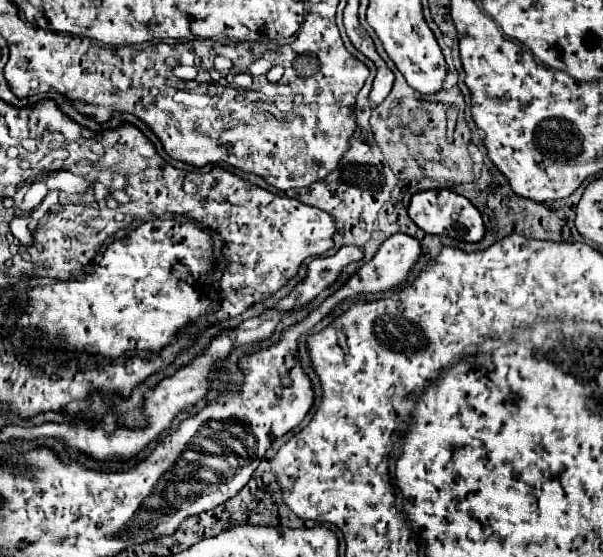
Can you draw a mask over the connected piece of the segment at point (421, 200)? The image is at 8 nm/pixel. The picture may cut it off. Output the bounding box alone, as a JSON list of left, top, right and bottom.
[409,190,485,242]

